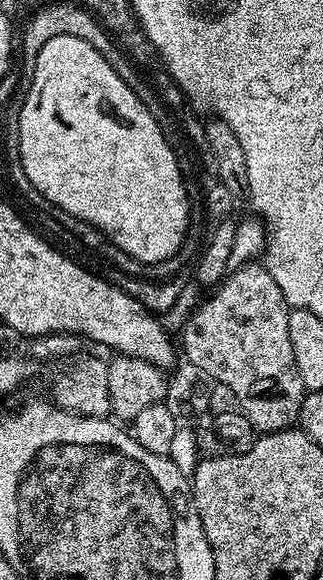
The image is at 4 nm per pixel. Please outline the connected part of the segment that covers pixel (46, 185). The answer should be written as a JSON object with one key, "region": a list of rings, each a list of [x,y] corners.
{"region":[[[69,34],[57,35],[56,38],[49,39],[49,43],[45,43],[45,47],[41,48],[37,55],[33,85],[29,88],[24,106],[21,108],[20,159],[30,182],[37,187],[38,191],[41,191],[48,206],[60,208],[61,211],[75,215],[77,219],[84,220],[85,223],[99,229],[111,245],[115,244],[121,252],[128,253],[133,260],[140,261],[143,265],[160,264],[159,266],[162,266],[180,251],[190,225],[193,201],[192,198],[187,198],[187,181],[179,169],[179,157],[176,150],[167,141],[149,108],[145,107],[145,103],[141,103],[141,99],[133,91],[133,87],[129,87],[129,83],[125,83],[125,79],[121,79],[121,75],[117,75],[117,71],[113,71],[111,64],[102,57],[101,51],[97,51],[89,43],[85,43],[85,39]]]}

